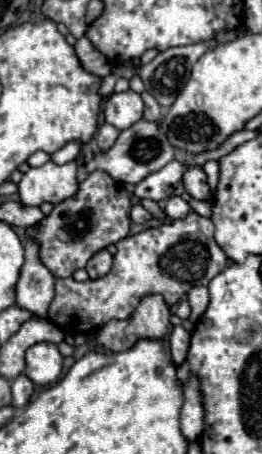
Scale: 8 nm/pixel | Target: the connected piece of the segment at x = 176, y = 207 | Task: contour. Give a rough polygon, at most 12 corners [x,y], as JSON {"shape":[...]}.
{"shape":[[180,196],[168,198],[166,214],[184,218],[192,212]]}

